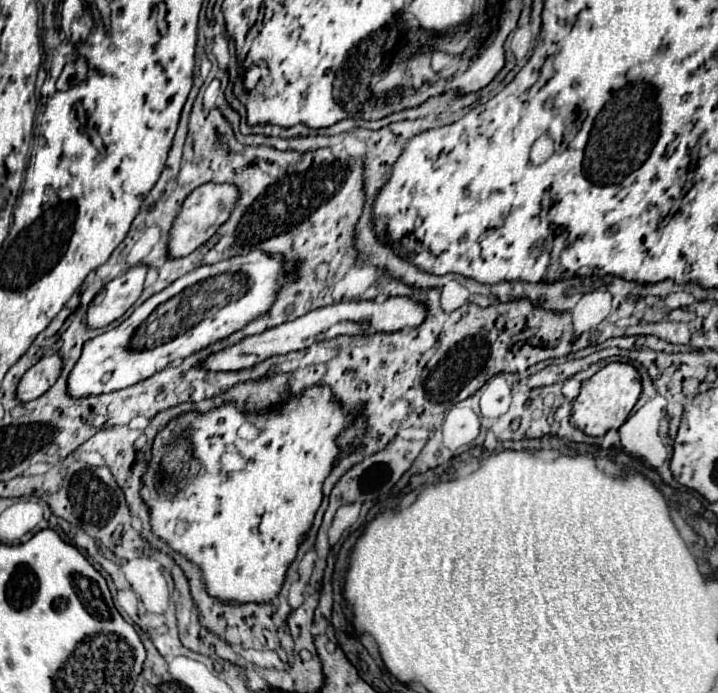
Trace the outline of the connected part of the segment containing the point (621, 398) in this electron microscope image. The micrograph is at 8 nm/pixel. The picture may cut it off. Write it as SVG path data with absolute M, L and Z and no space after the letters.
M612 362L604 368L600 368L590 380L586 380L580 388L578 398L572 406L572 424L588 434L588 436L604 436L612 428L620 428L622 422L626 422L630 410L634 408L638 396L640 396L640 374L634 366Z

